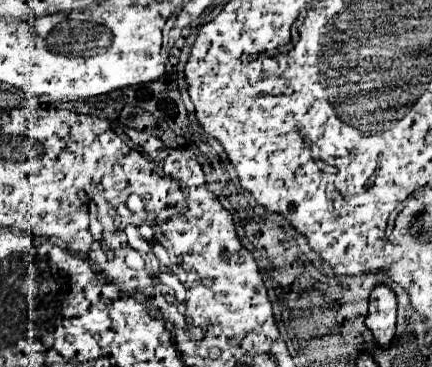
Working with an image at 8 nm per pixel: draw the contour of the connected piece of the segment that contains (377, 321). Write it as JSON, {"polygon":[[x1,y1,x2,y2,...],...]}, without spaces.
{"polygon":[[377,285,369,297,367,327,375,335,375,343,387,347,395,337,395,313,397,313,397,295,387,285]]}

